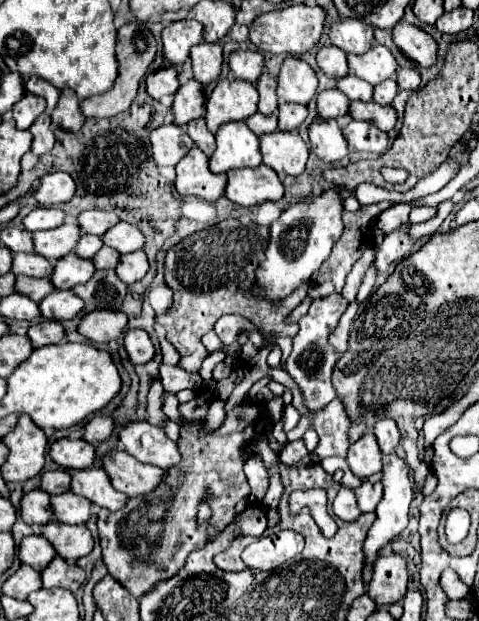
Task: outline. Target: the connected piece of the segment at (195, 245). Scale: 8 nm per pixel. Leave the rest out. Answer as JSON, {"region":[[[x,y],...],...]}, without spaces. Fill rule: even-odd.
{"region":[[[222,220],[216,226],[210,226],[202,232],[196,232],[182,240],[176,248],[166,252],[166,284],[174,292],[174,306],[166,316],[158,316],[156,320],[166,328],[166,340],[174,344],[180,352],[180,366],[188,372],[198,372],[208,350],[202,346],[202,336],[214,328],[214,322],[224,314],[240,314],[248,318],[256,328],[266,334],[288,336],[294,338],[298,334],[298,326],[284,324],[284,318],[306,298],[308,286],[296,290],[290,298],[278,302],[278,310],[270,310],[266,302],[254,302],[254,298],[246,298],[250,294],[250,286],[254,286],[254,270],[258,266],[258,256],[266,250],[268,228],[250,224],[244,228],[238,220]],[[182,284],[196,284],[192,290]]]}

